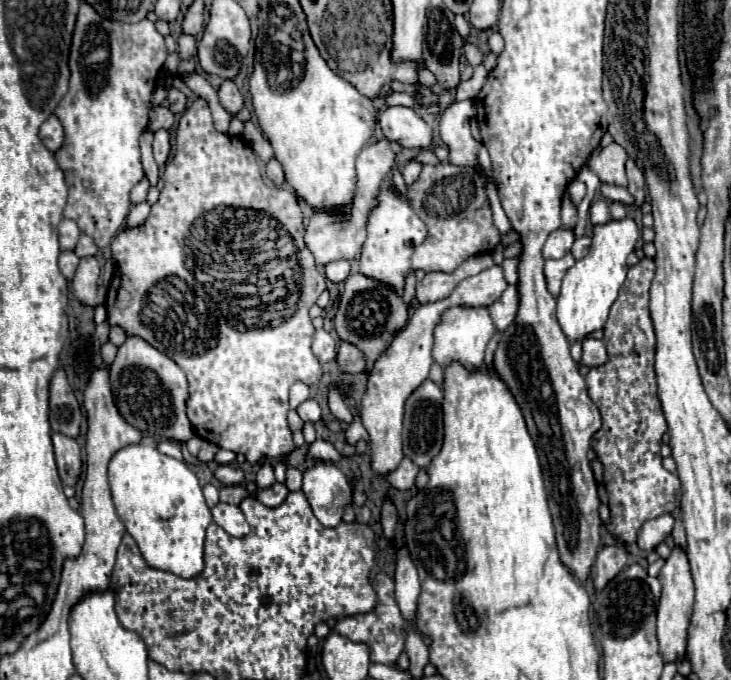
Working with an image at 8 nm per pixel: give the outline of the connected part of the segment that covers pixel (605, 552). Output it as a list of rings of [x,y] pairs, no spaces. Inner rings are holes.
[[[610,545],[604,547],[594,563],[594,589],[602,589],[616,573],[620,573],[626,567],[626,549],[624,545]]]

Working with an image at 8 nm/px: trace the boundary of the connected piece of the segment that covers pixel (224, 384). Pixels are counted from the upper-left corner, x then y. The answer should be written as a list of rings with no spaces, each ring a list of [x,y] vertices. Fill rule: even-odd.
[[[196,99],[180,117],[176,127],[176,155],[172,161],[166,163],[164,171],[164,189],[160,191],[158,203],[152,205],[152,211],[144,225],[136,229],[124,231],[124,247],[120,247],[120,235],[112,241],[112,259],[116,263],[116,271],[112,277],[112,283],[108,287],[106,297],[106,309],[108,309],[108,323],[110,327],[120,327],[126,335],[142,337],[152,347],[160,349],[160,353],[168,355],[174,363],[180,365],[180,369],[186,373],[190,383],[190,399],[188,399],[188,419],[194,425],[196,435],[200,435],[206,441],[216,443],[222,449],[230,449],[234,453],[242,453],[250,463],[260,463],[266,459],[280,459],[294,449],[292,431],[286,427],[286,413],[288,413],[288,391],[296,381],[302,381],[306,385],[314,385],[322,377],[322,365],[318,357],[312,353],[312,337],[314,337],[314,325],[308,315],[308,309],[316,303],[318,295],[326,289],[326,279],[318,273],[314,257],[310,249],[304,245],[304,223],[302,223],[302,211],[296,201],[296,197],[288,189],[278,189],[274,185],[268,185],[260,173],[260,167],[256,163],[254,151],[234,135],[218,133],[212,125],[212,113],[208,109],[208,103],[204,99]],[[216,281],[224,281],[226,291],[214,289]]]

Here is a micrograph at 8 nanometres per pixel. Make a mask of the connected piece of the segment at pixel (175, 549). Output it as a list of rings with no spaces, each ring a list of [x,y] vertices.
[[[144,437],[138,445],[128,445],[112,457],[108,467],[108,481],[116,513],[124,523],[126,531],[140,547],[140,553],[146,559],[146,563],[154,569],[170,571],[184,579],[198,577],[204,569],[204,539],[206,527],[212,523],[212,515],[204,501],[202,487],[198,485],[196,475],[186,467],[186,463],[158,453],[156,441],[152,437]]]

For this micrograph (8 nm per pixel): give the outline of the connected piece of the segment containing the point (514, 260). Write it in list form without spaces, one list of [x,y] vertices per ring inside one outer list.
[[[518,256],[505,259],[502,263],[504,277],[509,285],[518,282]]]

